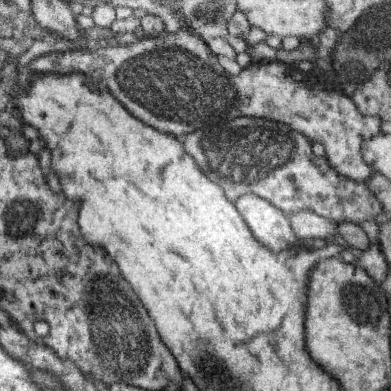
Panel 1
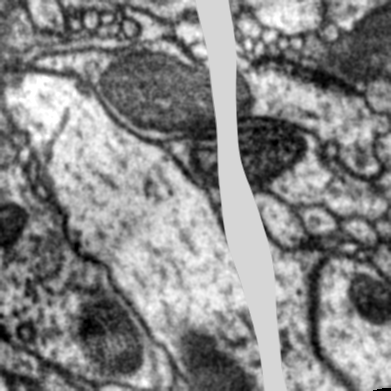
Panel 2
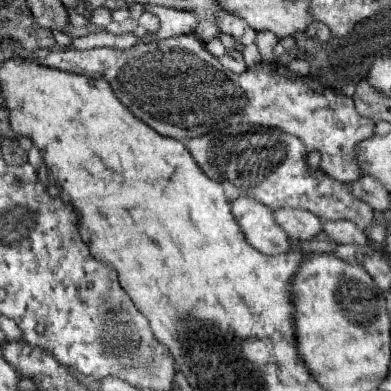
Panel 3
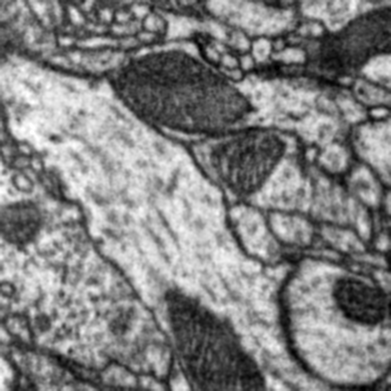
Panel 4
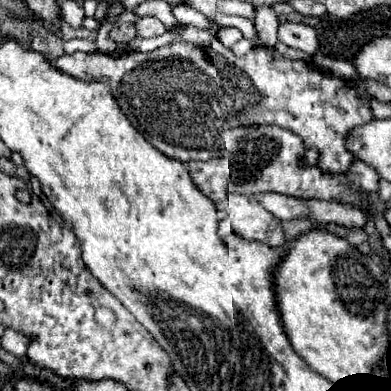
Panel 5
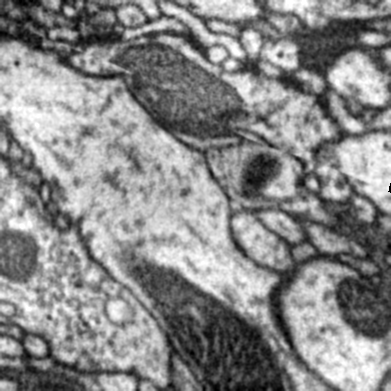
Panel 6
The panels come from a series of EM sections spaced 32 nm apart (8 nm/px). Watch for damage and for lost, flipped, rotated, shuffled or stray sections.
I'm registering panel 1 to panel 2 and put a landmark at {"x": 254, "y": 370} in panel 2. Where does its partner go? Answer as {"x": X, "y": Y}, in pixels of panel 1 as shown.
{"x": 261, "y": 368}

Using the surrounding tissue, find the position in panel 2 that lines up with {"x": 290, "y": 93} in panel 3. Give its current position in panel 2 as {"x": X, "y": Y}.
{"x": 299, "y": 91}

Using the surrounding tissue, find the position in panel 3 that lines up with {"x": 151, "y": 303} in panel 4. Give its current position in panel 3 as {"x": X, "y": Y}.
{"x": 146, "y": 310}

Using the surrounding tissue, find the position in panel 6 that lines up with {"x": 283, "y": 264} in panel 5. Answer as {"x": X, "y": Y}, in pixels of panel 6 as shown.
{"x": 294, "y": 288}

